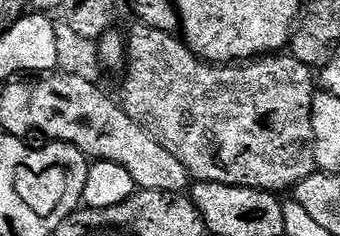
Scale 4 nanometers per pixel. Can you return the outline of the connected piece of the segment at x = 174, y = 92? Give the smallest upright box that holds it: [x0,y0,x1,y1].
[118,24,317,195]

